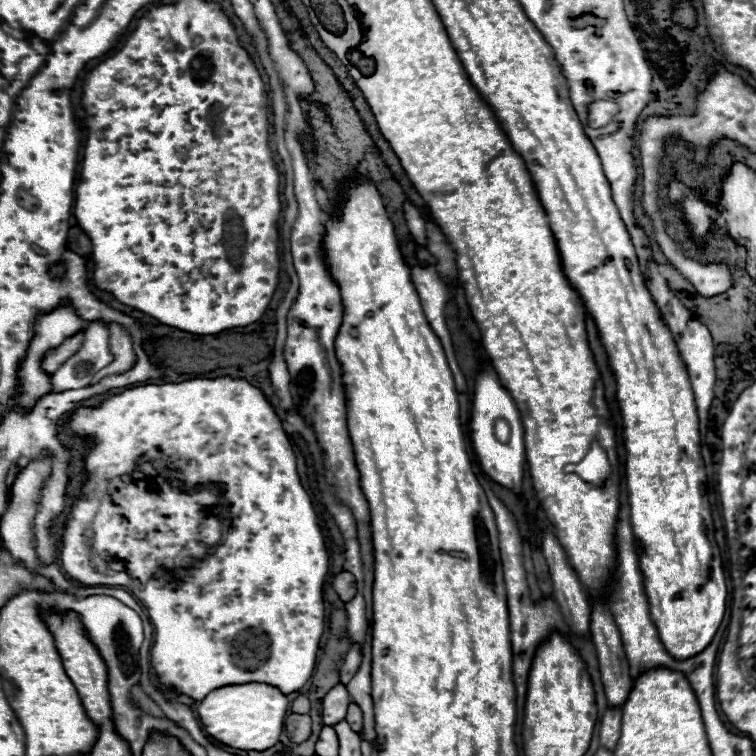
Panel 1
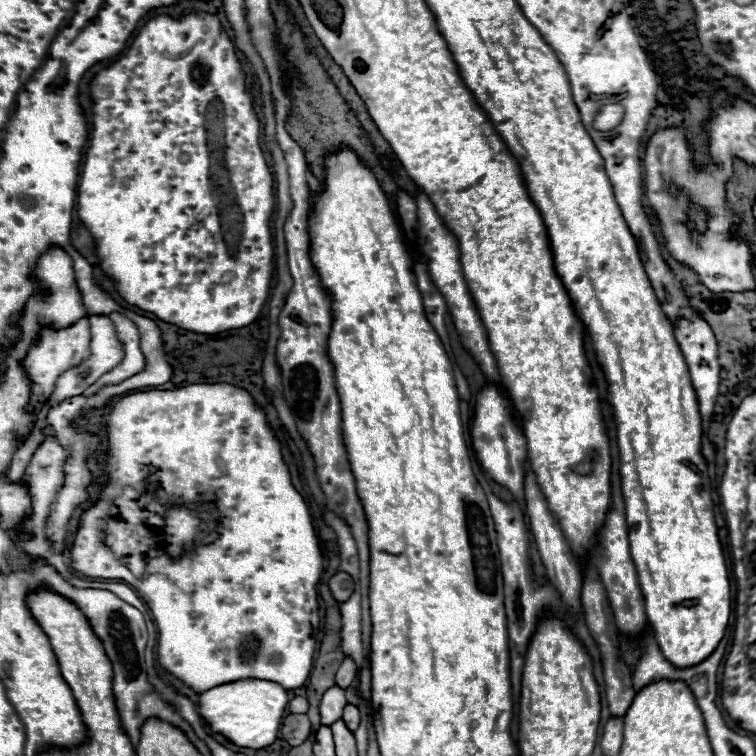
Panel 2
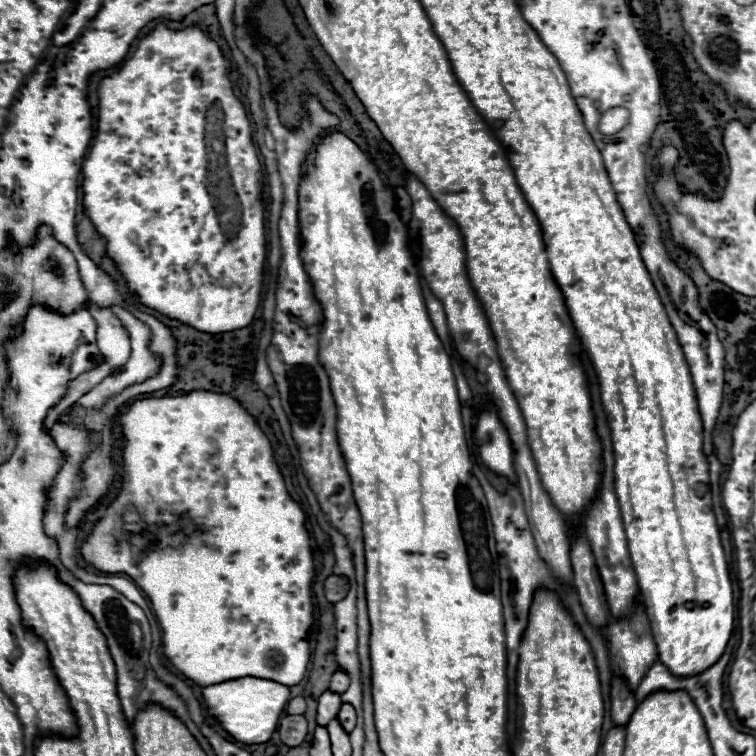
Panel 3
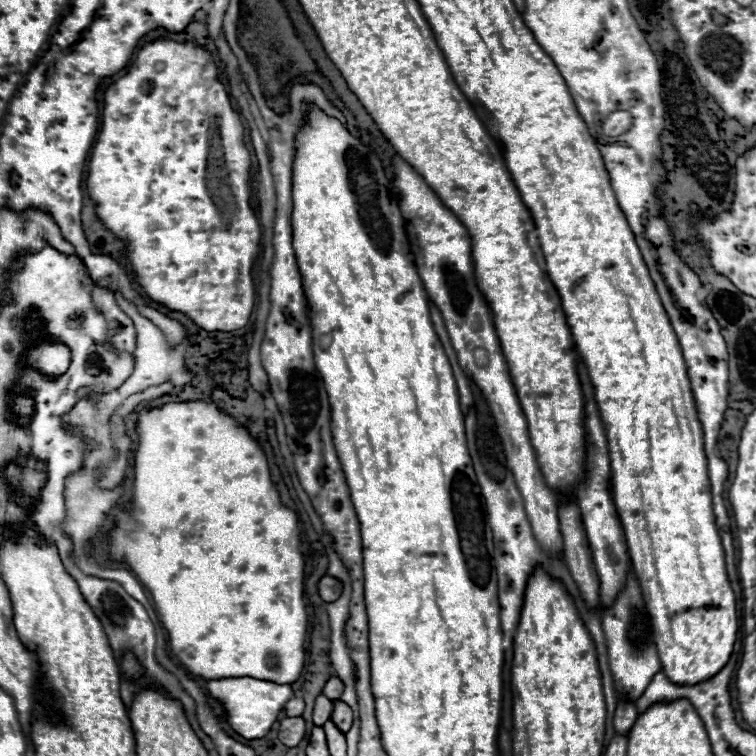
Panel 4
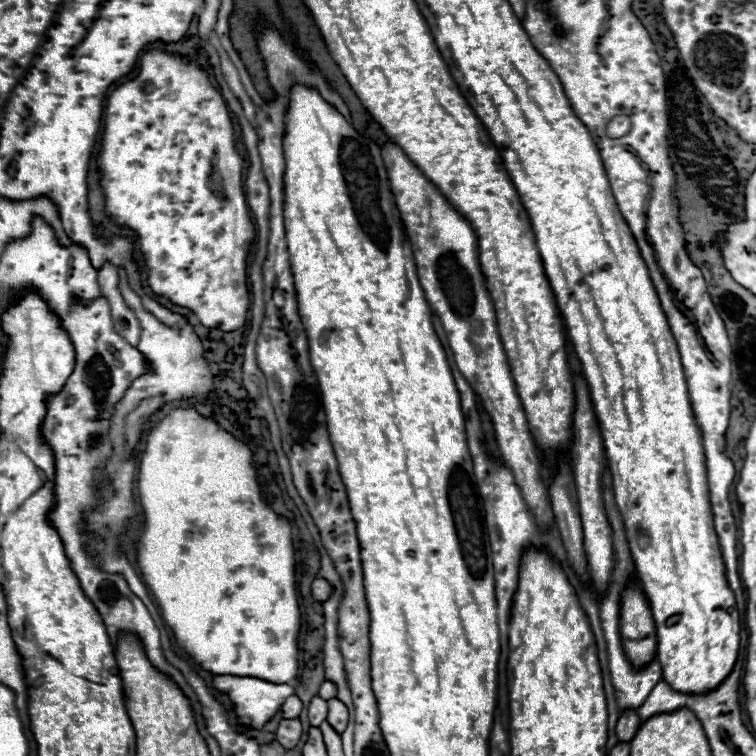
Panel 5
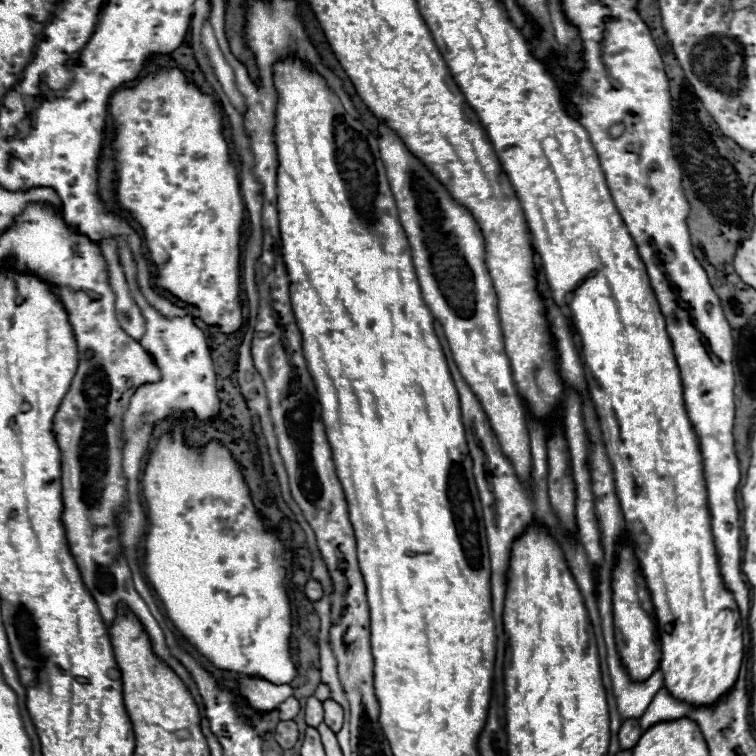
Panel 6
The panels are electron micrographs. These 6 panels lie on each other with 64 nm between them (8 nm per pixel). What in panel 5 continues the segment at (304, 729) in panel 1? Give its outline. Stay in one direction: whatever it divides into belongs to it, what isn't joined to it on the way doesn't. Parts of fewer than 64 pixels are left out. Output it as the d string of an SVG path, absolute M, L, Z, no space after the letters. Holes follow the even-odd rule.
M298 718L280 720L280 726L276 730L276 740L284 748L294 748L300 742L300 736L302 736L302 724Z

